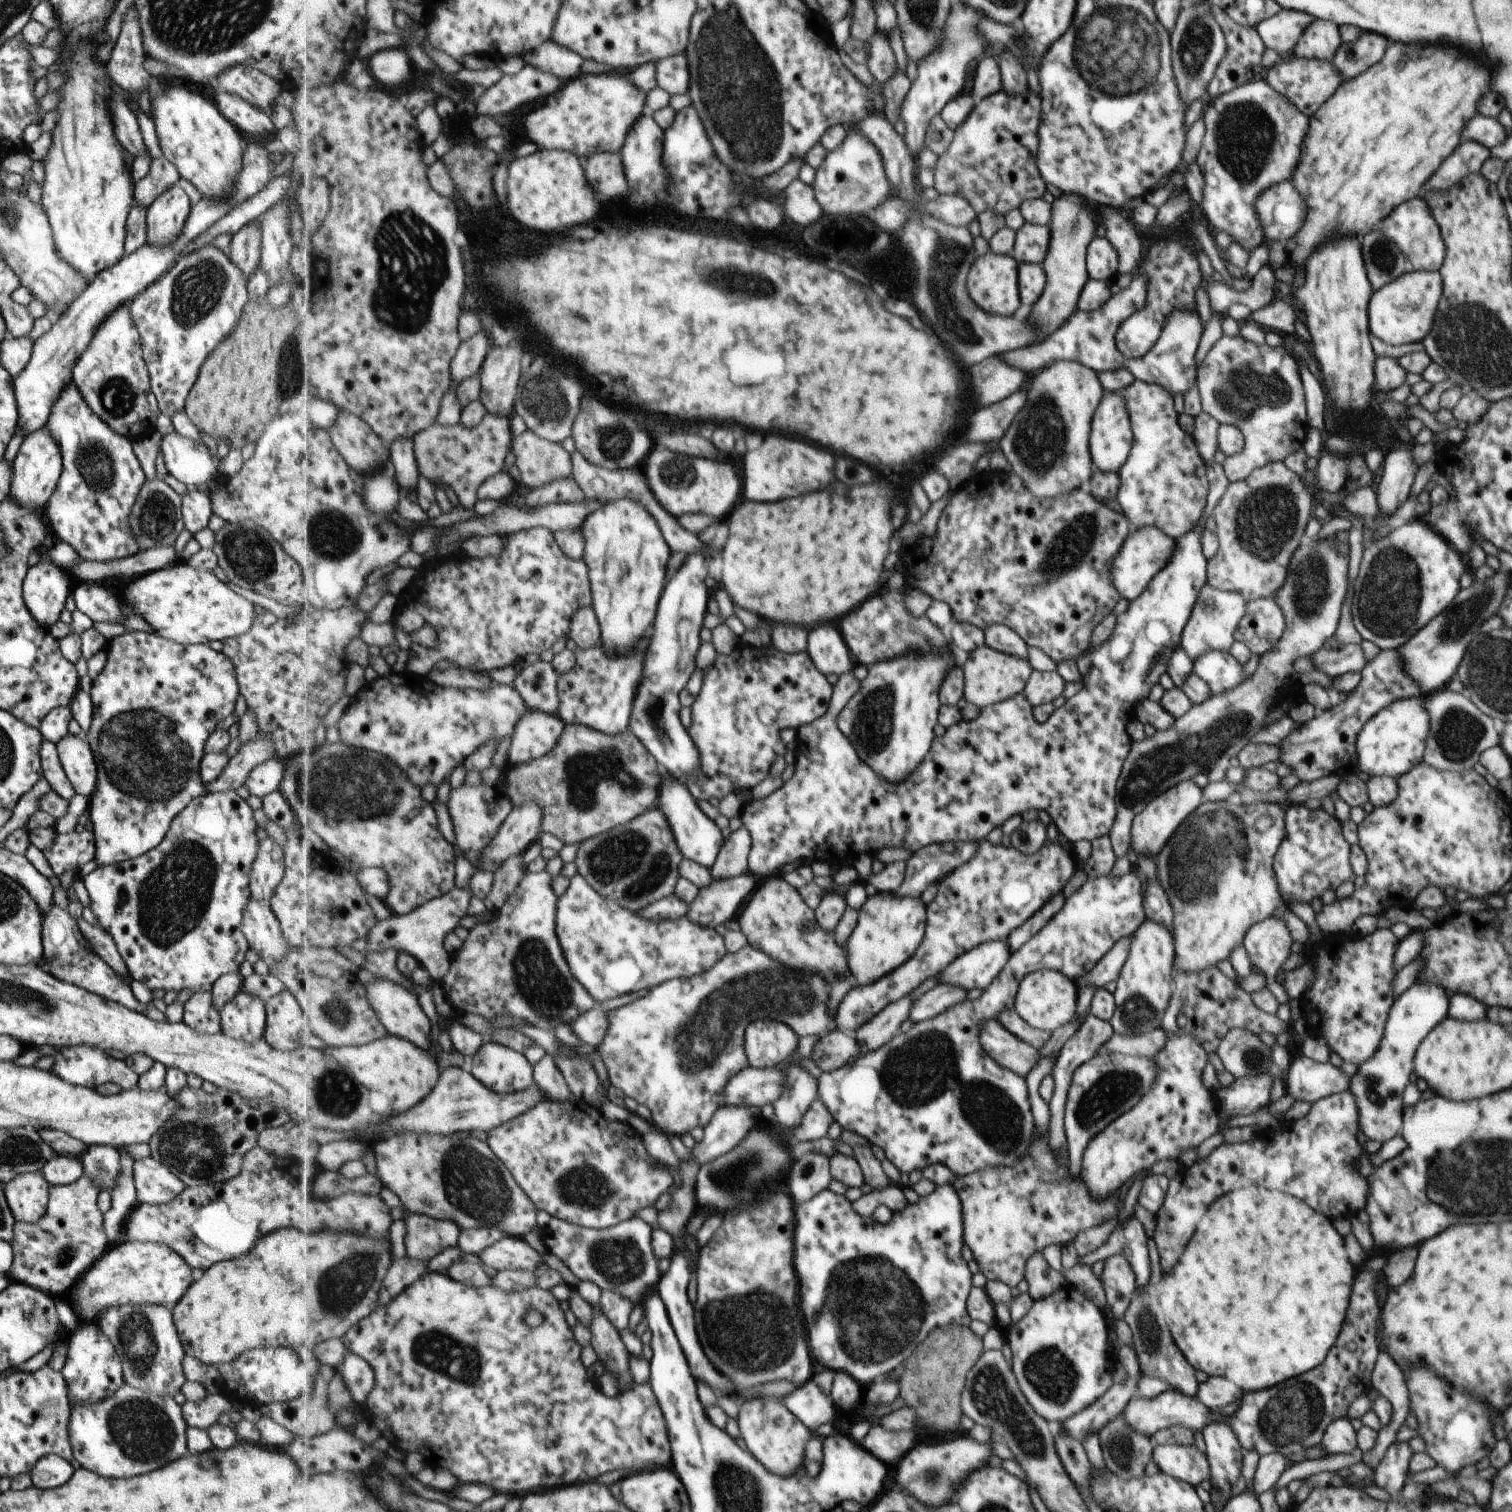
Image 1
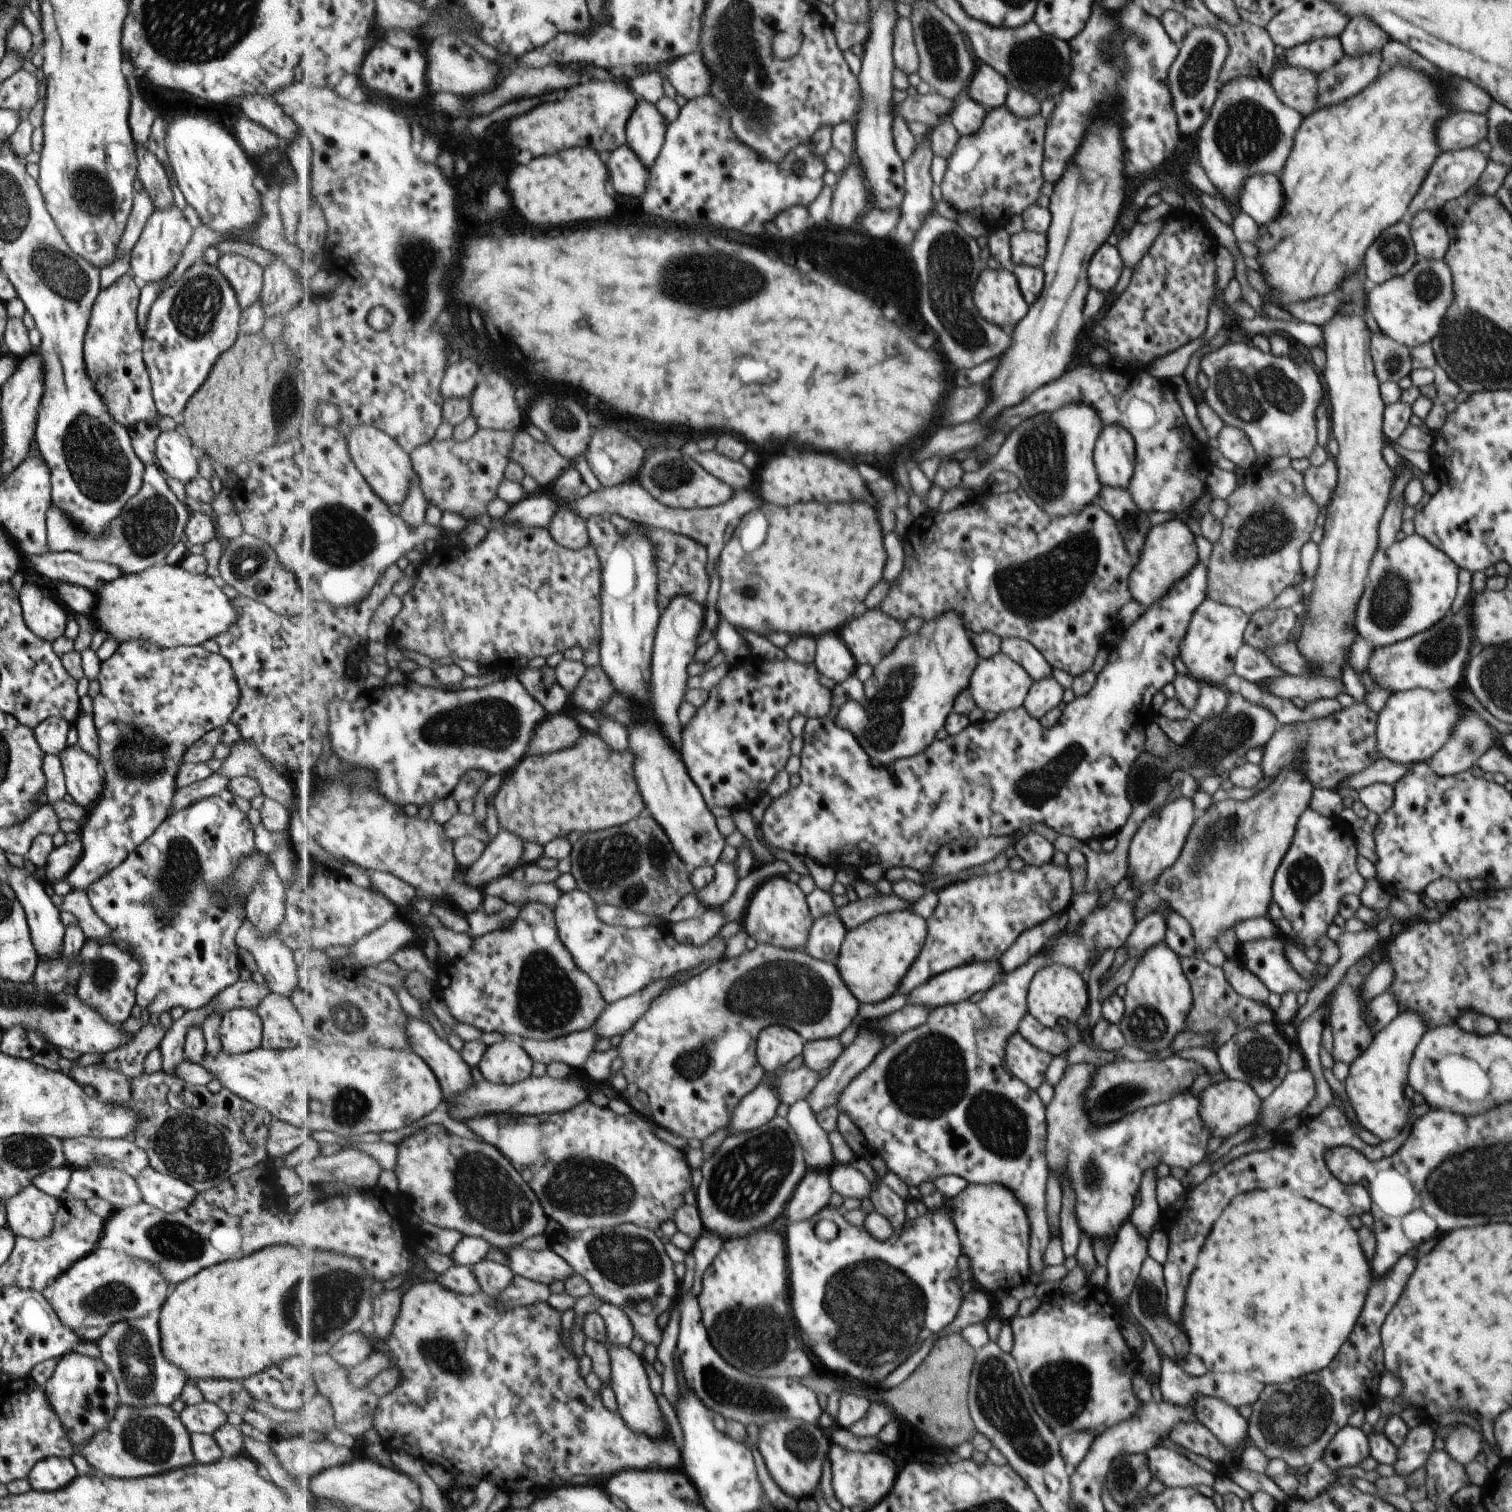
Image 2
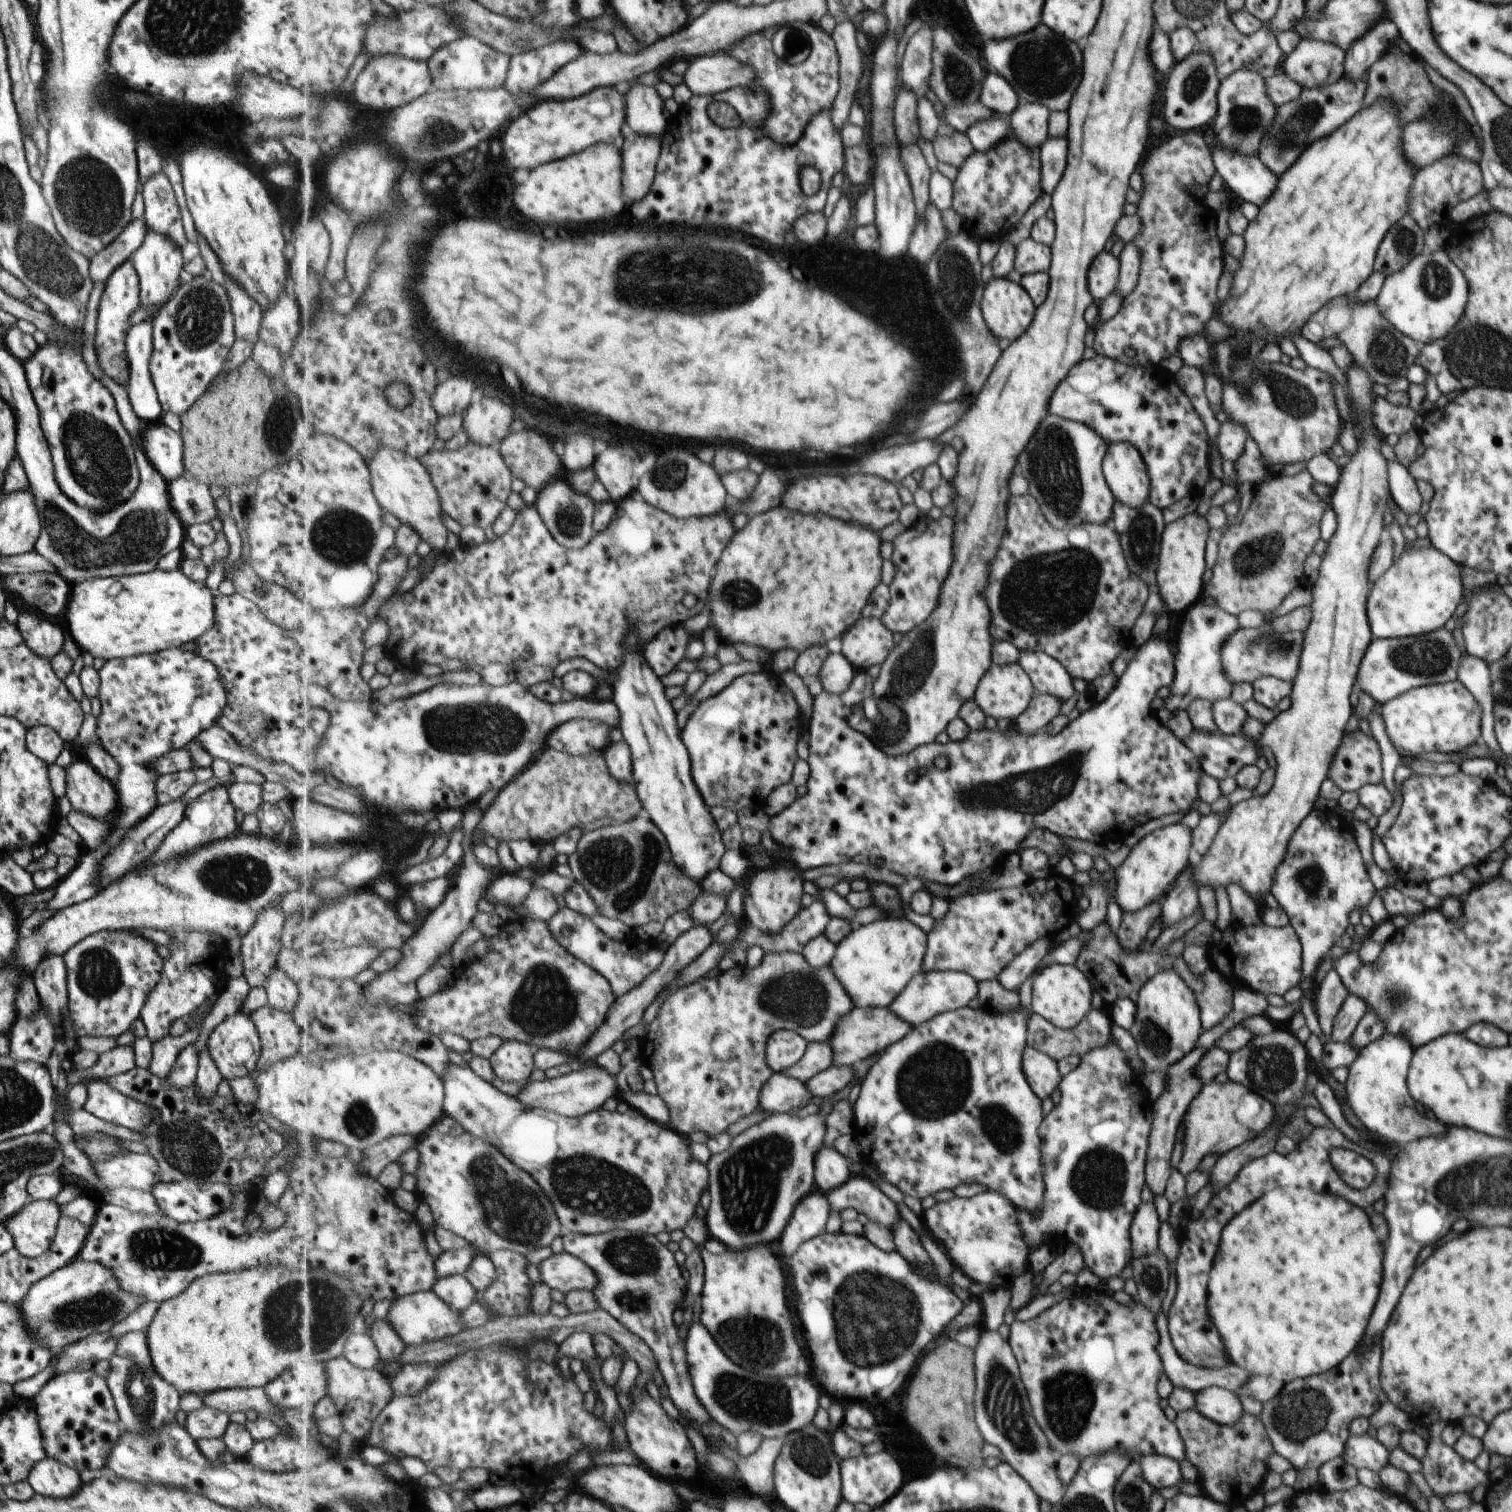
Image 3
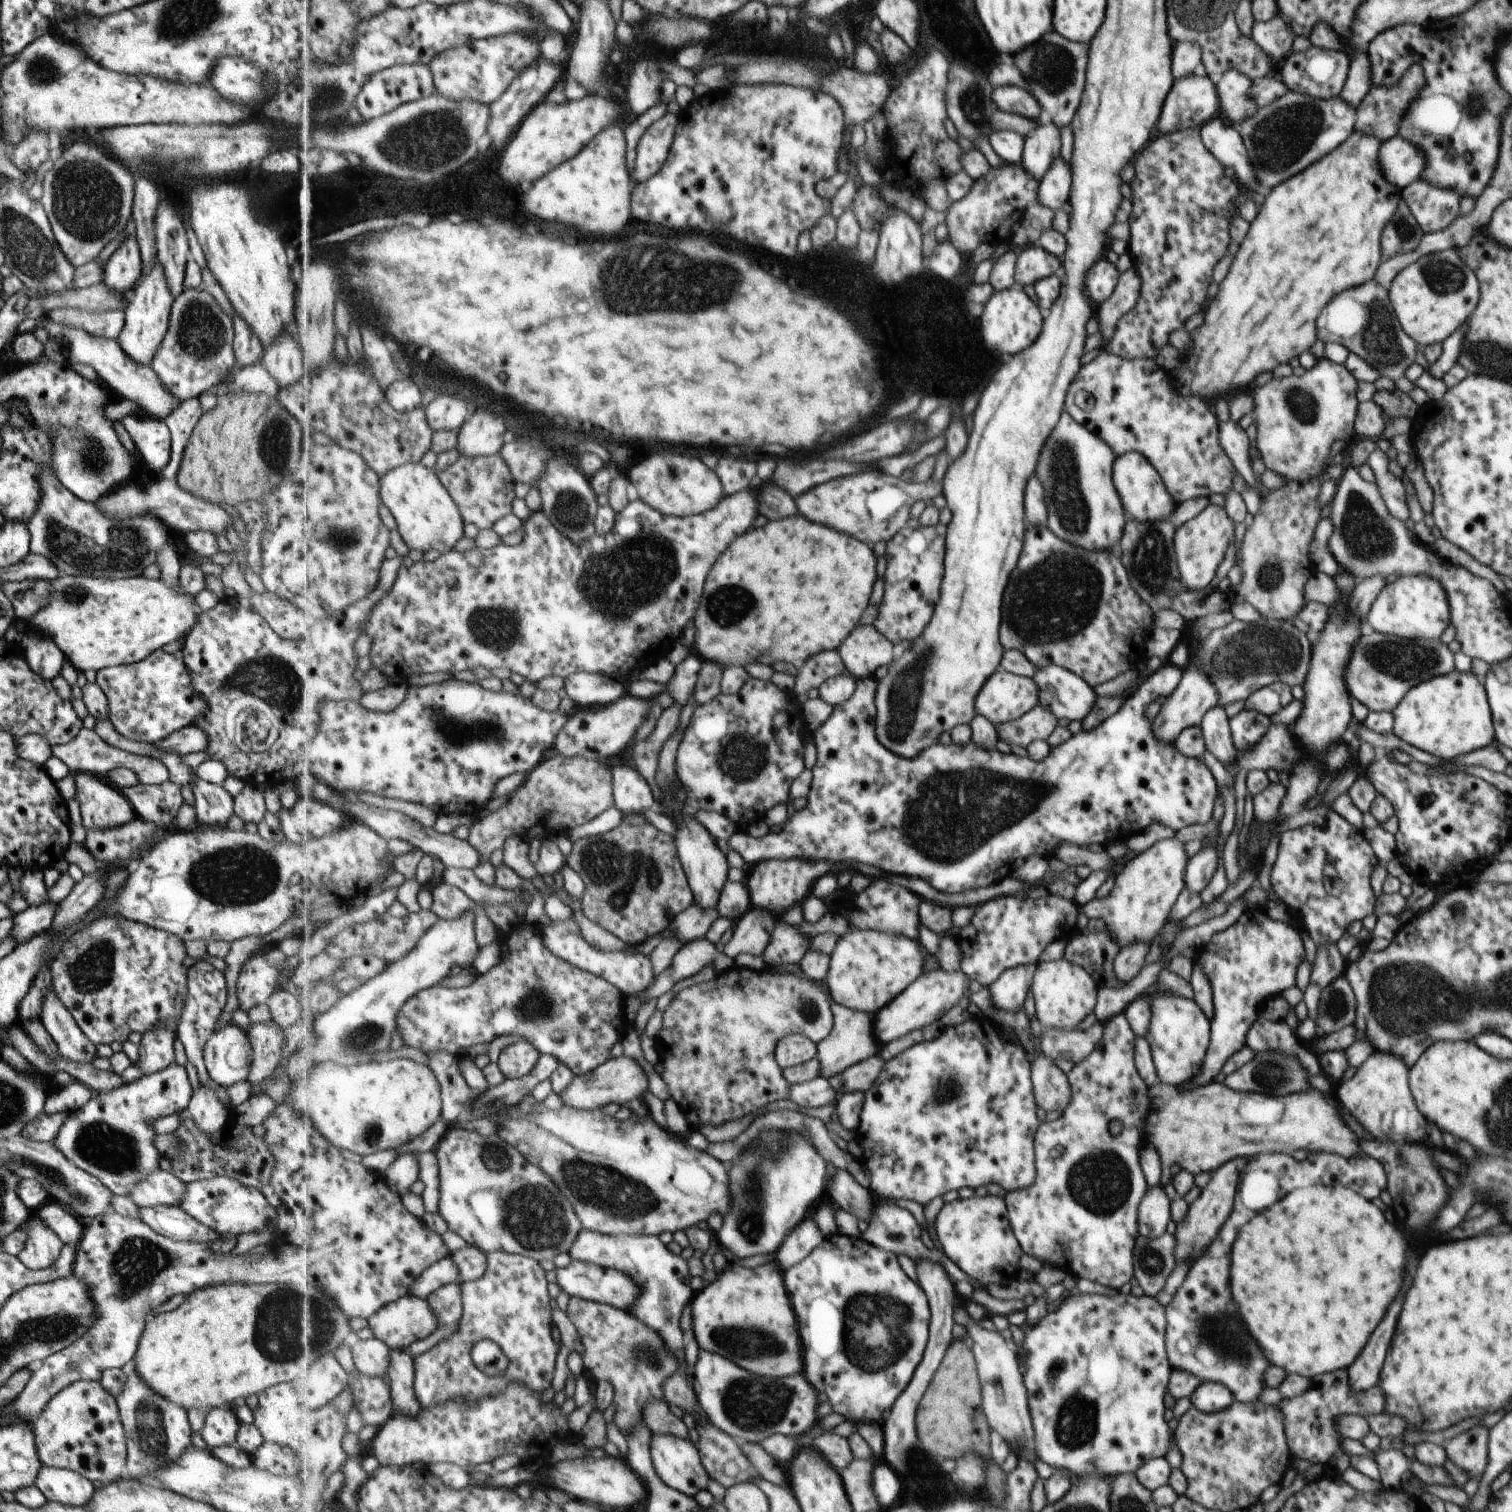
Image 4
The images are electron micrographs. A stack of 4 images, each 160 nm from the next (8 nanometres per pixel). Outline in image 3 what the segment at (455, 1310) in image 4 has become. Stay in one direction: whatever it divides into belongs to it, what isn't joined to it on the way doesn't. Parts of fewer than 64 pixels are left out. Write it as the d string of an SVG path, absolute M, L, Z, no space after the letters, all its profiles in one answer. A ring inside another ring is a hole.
M464 1275L443 1276L432 1289L457 1312L465 1312L476 1302L477 1290Z

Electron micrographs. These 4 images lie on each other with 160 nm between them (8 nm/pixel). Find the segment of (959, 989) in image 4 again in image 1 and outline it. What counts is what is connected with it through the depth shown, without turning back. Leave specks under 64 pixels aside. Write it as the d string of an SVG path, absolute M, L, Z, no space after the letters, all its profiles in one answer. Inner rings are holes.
M987 941L977 945L975 948L965 952L963 956L956 958L940 975L937 984L953 985L966 992L971 988L983 990L989 983L995 980L997 974L1011 958L1011 949L1008 948L1006 941Z

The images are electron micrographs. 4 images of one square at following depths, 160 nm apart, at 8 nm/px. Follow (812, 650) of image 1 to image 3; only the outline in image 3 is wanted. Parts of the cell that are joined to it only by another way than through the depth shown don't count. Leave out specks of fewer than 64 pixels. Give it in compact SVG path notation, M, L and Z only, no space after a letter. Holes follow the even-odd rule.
M831 653L820 672L823 690L834 695L843 694L855 678L857 669L843 653Z

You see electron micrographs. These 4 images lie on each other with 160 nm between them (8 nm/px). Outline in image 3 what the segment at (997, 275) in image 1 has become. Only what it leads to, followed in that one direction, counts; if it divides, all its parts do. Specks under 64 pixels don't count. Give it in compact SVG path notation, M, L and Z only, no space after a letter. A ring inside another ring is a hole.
M992 278L982 290L980 312L986 327L997 340L1005 338L1005 340L1013 342L1017 336L1021 336L1029 328L1029 324L1034 319L1035 306L1033 303L1029 300L1028 292L1025 292L1022 286L1017 286L1006 278Z

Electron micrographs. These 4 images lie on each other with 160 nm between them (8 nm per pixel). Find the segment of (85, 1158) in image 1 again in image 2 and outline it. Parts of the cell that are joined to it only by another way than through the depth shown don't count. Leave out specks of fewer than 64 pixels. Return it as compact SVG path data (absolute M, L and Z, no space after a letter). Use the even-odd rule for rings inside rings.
M107 1167L72 1168L67 1186L60 1194L59 1200L63 1197L80 1201L99 1197L106 1200L114 1209L122 1209L143 1202L134 1178L131 1178L123 1171Z

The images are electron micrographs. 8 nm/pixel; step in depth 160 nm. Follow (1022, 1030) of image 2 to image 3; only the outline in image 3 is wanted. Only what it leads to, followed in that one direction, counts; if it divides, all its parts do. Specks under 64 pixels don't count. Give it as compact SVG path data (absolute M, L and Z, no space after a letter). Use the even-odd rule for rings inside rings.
M1099 1009L1089 1012L1088 1015L1078 1023L1076 1027L1071 1029L1059 1029L1052 1026L1046 1019L1043 1019L1038 1015L1031 1015L1027 1018L1028 1028L1028 1046L1049 1056L1053 1061L1059 1061L1062 1058L1078 1055L1084 1056L1088 1051L1092 1049L1104 1046L1110 1037L1111 1021L1101 1014Z

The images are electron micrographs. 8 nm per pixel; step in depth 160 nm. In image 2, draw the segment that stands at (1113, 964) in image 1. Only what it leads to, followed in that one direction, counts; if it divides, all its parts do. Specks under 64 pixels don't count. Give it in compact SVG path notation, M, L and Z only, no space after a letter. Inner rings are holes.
M1159 911L1146 912L1144 917L1137 921L1132 928L1124 945L1127 946L1128 958L1137 956L1144 949L1155 945L1164 939L1166 931L1166 916Z

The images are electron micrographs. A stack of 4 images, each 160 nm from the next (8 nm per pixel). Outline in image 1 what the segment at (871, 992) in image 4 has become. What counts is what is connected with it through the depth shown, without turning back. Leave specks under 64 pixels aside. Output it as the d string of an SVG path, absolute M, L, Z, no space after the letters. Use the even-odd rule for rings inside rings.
M875 891L859 909L856 927L845 943L848 963L857 986L870 985L891 975L919 950L928 928L928 907L919 897Z

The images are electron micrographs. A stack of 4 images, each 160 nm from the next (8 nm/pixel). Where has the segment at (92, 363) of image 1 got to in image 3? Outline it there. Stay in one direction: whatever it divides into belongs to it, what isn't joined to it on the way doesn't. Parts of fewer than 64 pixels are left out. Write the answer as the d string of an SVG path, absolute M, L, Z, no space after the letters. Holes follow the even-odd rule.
M127 259L121 266L117 266L114 272L104 283L99 304L97 304L97 316L95 316L95 336L93 350L97 358L97 366L105 376L109 376L115 384L127 388L129 380L129 362L125 356L125 336L128 331L127 319L139 307L138 278L131 260Z

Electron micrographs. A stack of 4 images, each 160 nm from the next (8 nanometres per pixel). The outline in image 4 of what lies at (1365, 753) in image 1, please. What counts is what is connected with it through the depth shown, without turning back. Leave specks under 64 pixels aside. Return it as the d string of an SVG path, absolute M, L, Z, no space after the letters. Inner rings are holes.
M1455 668L1447 674L1416 684L1390 713L1392 733L1397 738L1440 761L1450 761L1495 740L1495 725L1484 684L1473 673L1462 673Z

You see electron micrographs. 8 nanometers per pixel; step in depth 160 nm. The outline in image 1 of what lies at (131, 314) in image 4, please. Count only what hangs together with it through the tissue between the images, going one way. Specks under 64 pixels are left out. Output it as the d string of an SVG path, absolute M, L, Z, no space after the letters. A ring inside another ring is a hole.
M175 184L164 190L146 208L147 245L171 245L181 234L190 206L185 192Z

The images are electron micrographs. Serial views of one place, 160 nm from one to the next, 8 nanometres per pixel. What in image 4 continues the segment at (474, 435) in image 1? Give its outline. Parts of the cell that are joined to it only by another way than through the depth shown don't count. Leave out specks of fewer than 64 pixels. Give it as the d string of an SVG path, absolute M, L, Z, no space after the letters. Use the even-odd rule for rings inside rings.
M501 453L488 457L461 457L447 470L438 472L441 482L461 509L466 524L493 529L498 520L514 512L515 483L513 473Z

